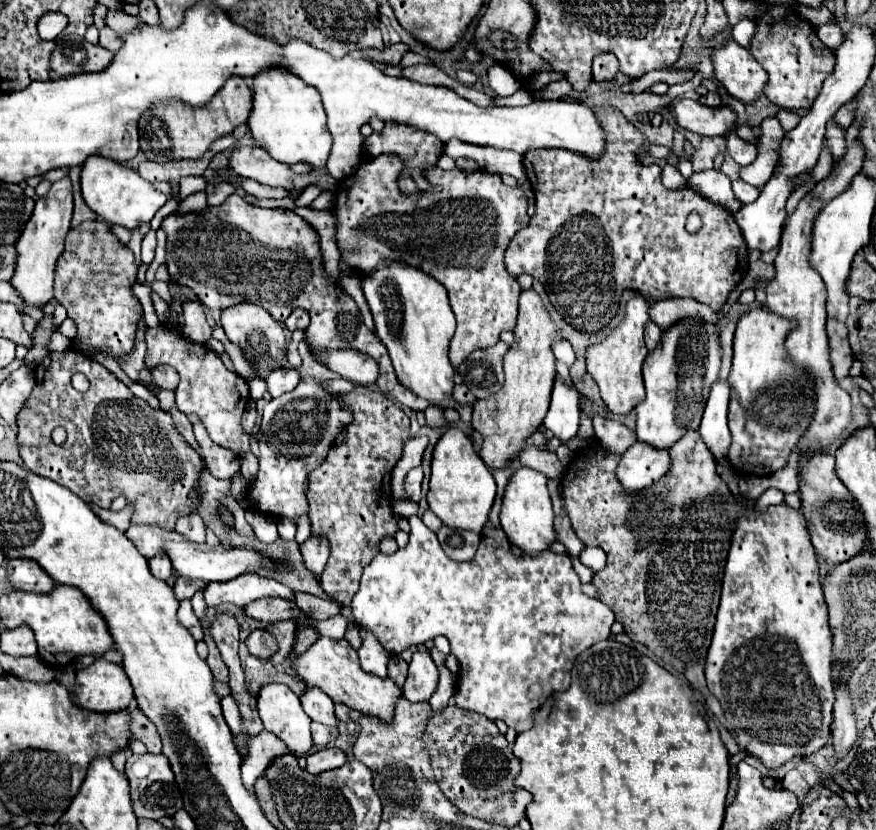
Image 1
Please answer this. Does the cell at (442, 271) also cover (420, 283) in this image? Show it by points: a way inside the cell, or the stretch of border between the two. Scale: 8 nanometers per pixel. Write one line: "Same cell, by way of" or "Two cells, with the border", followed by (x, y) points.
Two cells, with the border (362, 279), (373, 273), (380, 264), (399, 262), (421, 270), (441, 283), (447, 290), (448, 300), (456, 319), (456, 329), (449, 345), (449, 358)

